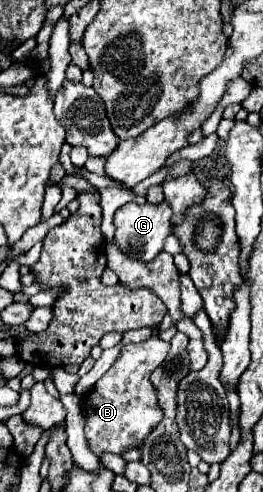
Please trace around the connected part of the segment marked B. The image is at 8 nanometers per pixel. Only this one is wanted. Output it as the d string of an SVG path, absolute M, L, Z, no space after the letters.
M151 336L139 344L125 344L115 366L103 374L93 392L85 397L85 436L91 450L99 456L105 452L119 454L127 448L139 448L139 442L161 422L163 410L157 404L157 394L149 382L151 372L159 366L169 350L169 342Z

